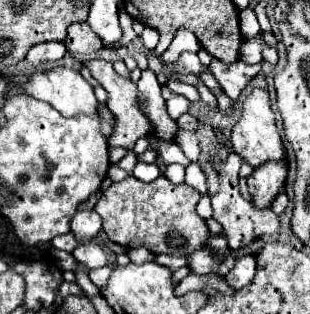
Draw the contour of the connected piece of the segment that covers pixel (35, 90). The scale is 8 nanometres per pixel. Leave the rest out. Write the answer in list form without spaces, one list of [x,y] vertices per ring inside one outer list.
[[[56,67],[52,71],[36,71],[28,77],[24,91],[40,101],[50,103],[64,117],[98,117],[98,101],[94,89],[74,69]]]

